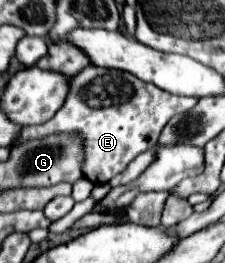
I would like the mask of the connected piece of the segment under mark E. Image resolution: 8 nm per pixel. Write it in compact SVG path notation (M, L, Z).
M90 65L86 69L82 69L78 75L72 77L70 81L70 93L66 103L62 105L62 109L44 125L34 125L34 127L24 127L22 133L16 137L18 141L24 141L26 137L44 137L50 133L58 133L58 131L80 131L82 137L86 139L86 163L84 163L84 175L88 181L102 185L108 183L112 177L116 177L120 171L124 171L128 167L128 163L140 155L142 151L146 151L148 147L152 147L158 137L160 131L164 129L164 125L178 113L188 113L194 105L198 103L198 99L194 97L178 97L166 91L160 91L156 85L152 83L144 83L140 79L136 79L136 75L128 75L126 71L106 71L104 67L96 67Z

